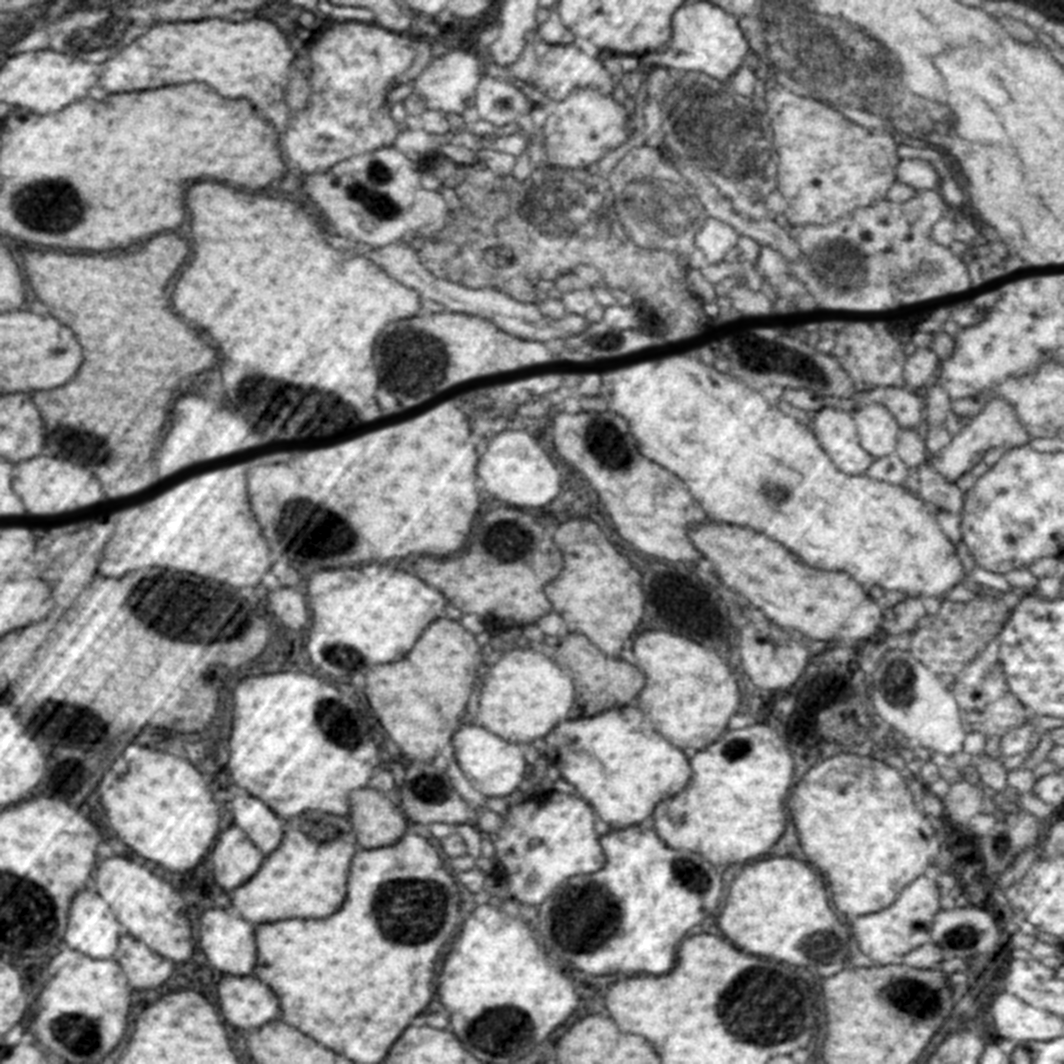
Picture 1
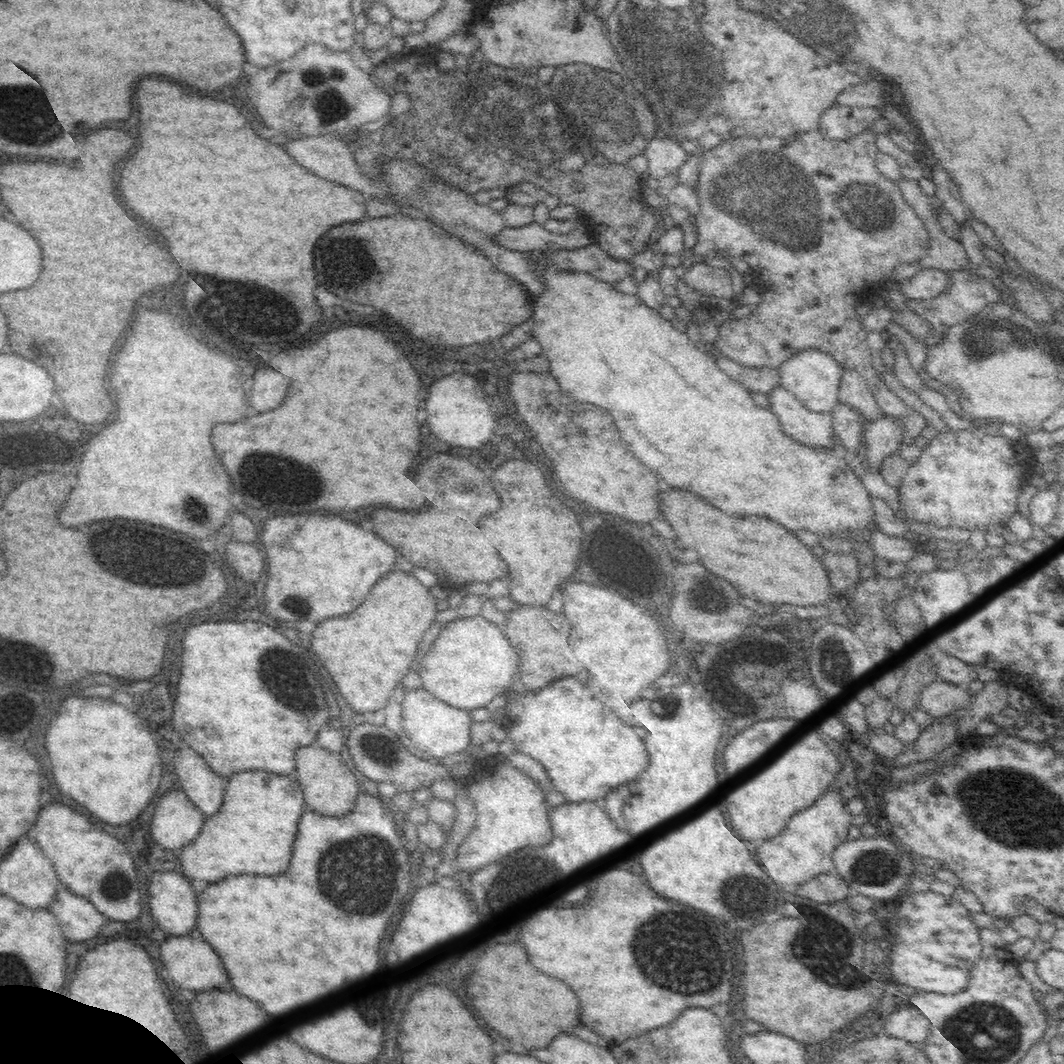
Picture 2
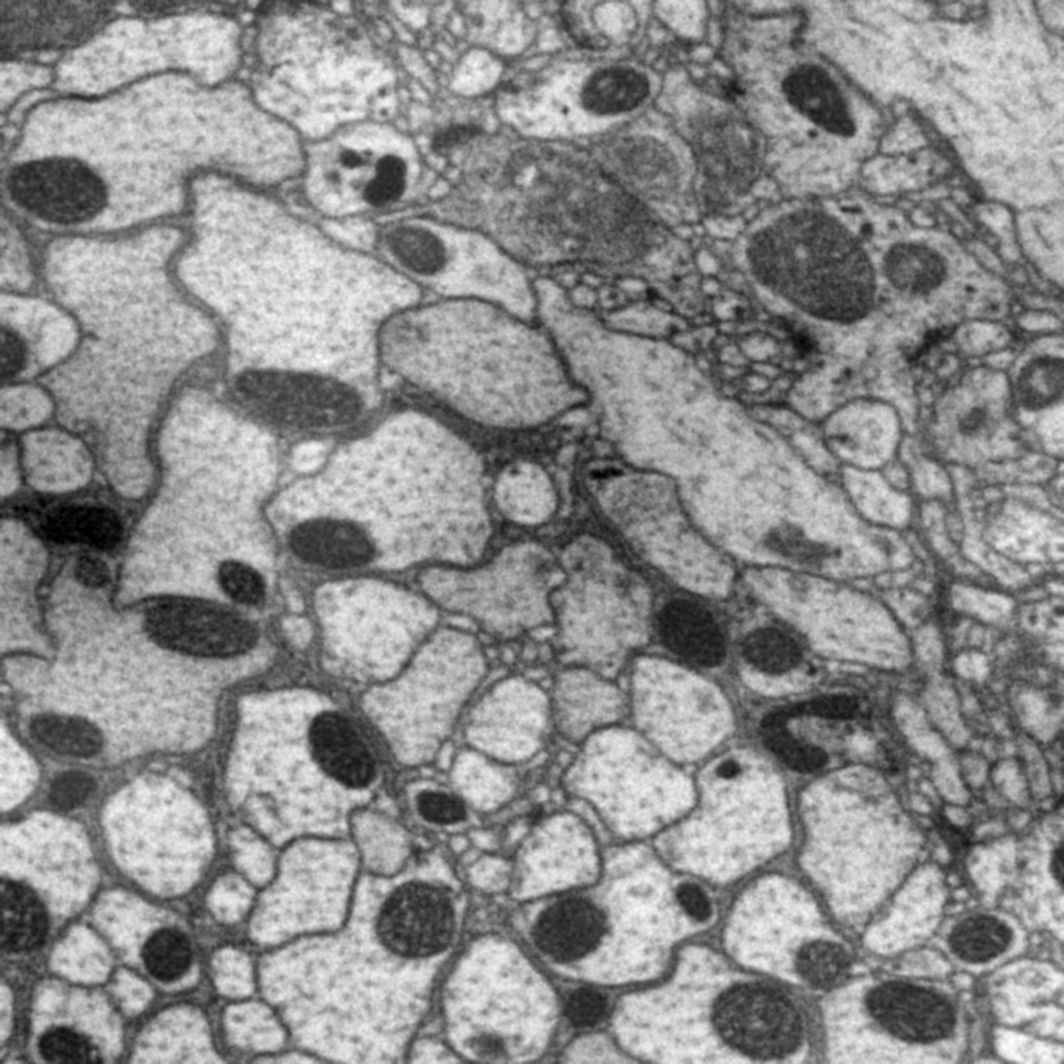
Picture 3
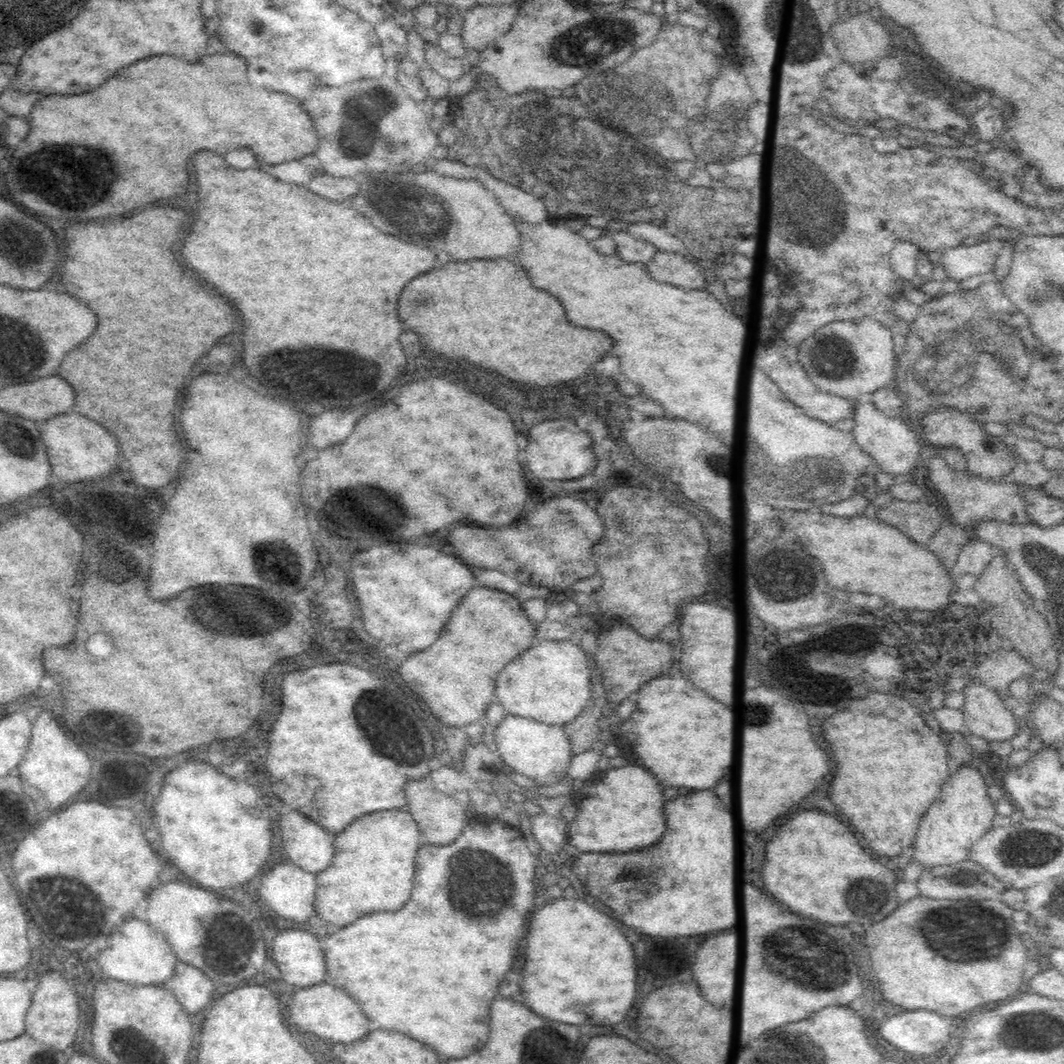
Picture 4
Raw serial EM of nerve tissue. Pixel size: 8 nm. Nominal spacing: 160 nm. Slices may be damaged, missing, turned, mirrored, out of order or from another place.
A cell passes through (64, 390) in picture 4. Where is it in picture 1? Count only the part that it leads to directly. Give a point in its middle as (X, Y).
(14, 428)

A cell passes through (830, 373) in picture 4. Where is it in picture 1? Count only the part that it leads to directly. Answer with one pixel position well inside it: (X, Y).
(878, 431)

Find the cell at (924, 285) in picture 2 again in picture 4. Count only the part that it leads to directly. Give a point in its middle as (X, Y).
(972, 258)

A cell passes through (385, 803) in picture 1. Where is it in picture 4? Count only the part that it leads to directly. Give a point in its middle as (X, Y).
(439, 818)

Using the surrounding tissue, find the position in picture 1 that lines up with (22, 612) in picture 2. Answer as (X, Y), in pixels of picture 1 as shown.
(78, 676)

